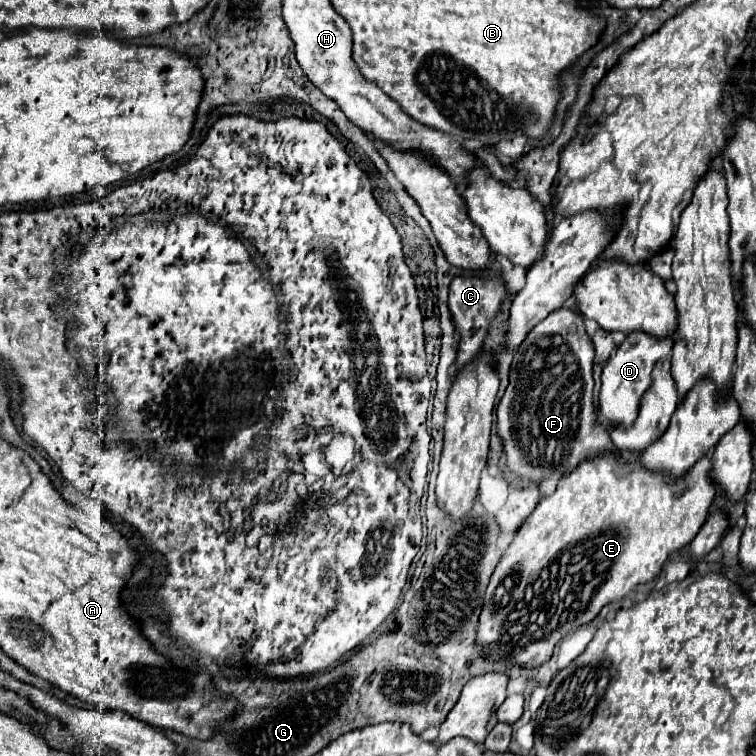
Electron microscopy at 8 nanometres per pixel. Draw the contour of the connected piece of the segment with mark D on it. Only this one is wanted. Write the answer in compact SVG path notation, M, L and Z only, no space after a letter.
M630 334L618 346L616 354L606 362L602 372L602 390L600 390L600 418L612 426L630 426L638 418L640 400L646 390L652 386L654 366L672 354L672 342L658 342L648 334Z

